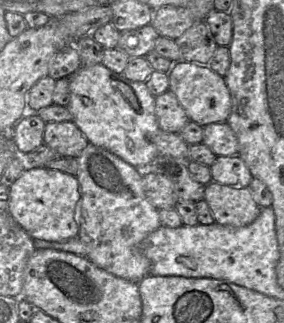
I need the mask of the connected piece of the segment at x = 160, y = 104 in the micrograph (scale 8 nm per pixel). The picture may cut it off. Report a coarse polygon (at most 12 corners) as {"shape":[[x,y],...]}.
{"shape":[[170,90],[155,97],[160,131],[178,134],[189,122]]}

